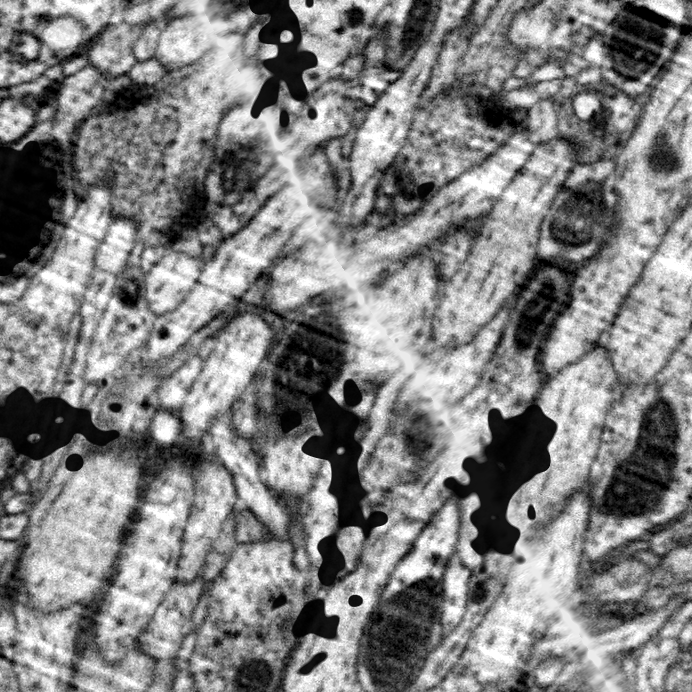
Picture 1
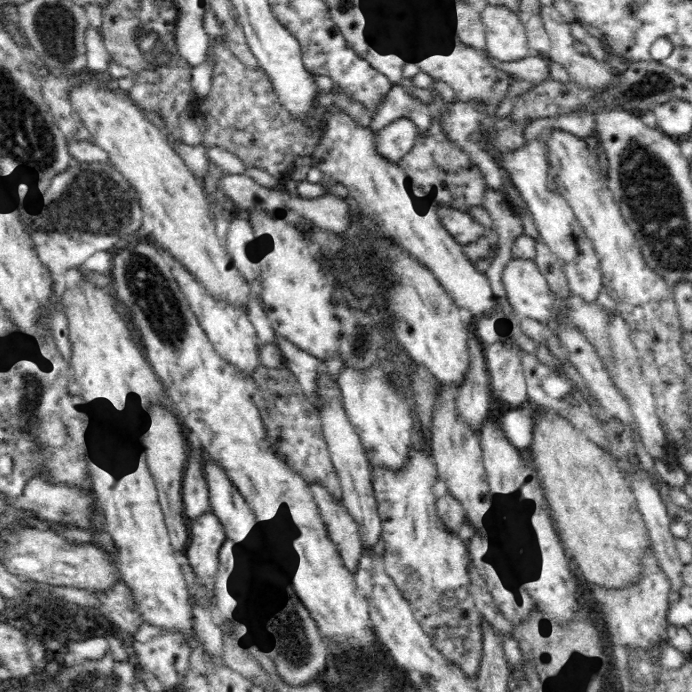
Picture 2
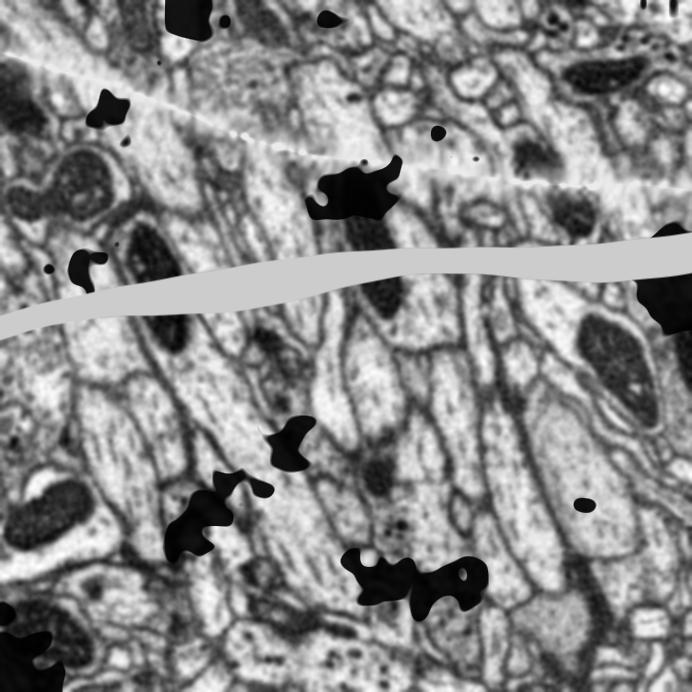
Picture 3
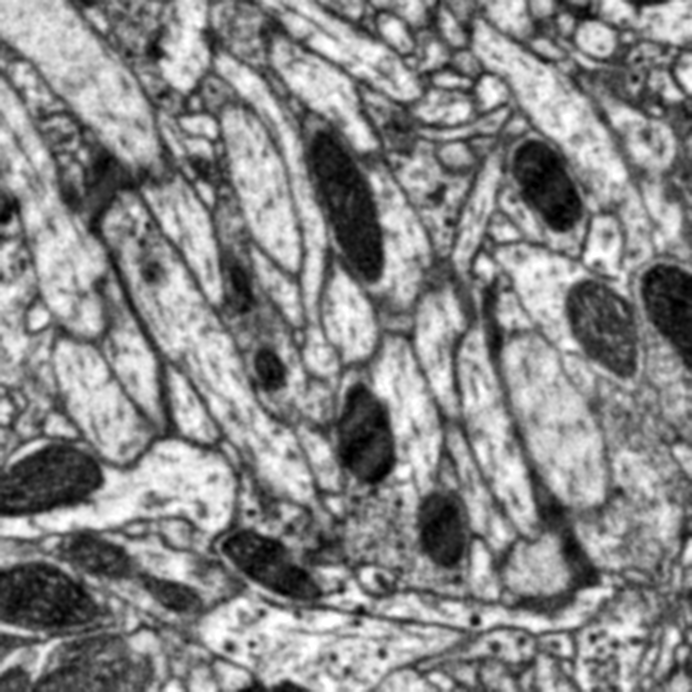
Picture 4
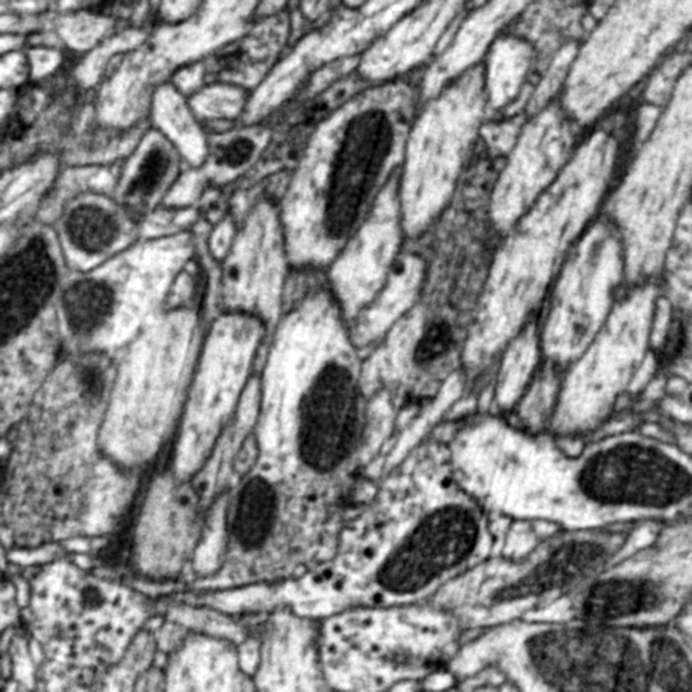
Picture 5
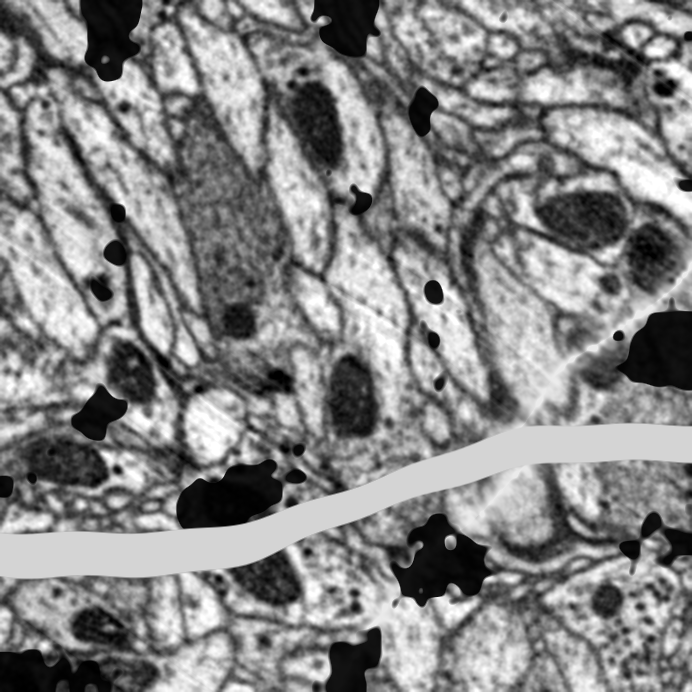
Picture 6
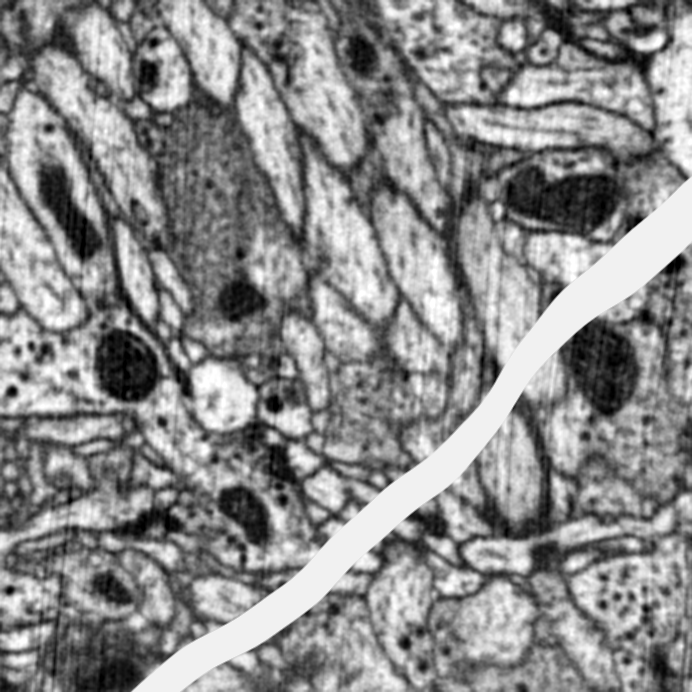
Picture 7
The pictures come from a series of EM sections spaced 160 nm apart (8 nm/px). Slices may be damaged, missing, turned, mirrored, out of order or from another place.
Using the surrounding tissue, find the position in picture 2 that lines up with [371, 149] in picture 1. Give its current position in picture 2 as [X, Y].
[324, 142]

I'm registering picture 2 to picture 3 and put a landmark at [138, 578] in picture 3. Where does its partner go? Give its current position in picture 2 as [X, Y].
[128, 552]

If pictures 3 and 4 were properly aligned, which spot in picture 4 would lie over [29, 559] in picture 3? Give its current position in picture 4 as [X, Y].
[18, 528]

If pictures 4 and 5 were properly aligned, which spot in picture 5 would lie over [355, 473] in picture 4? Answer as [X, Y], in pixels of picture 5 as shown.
[336, 473]

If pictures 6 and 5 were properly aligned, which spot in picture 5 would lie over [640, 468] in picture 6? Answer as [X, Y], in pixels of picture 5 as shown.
[59, 455]

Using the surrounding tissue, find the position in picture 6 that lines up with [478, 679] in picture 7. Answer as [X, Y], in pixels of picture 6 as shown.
[473, 671]

